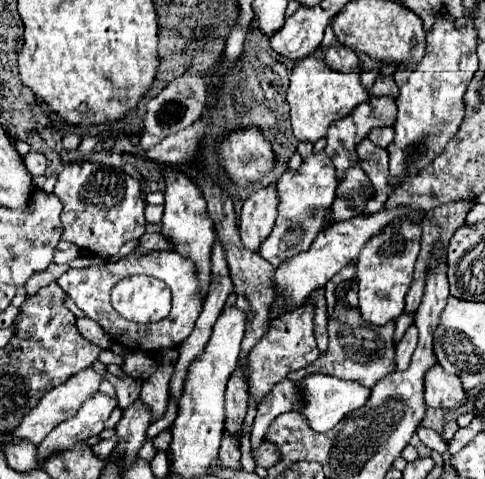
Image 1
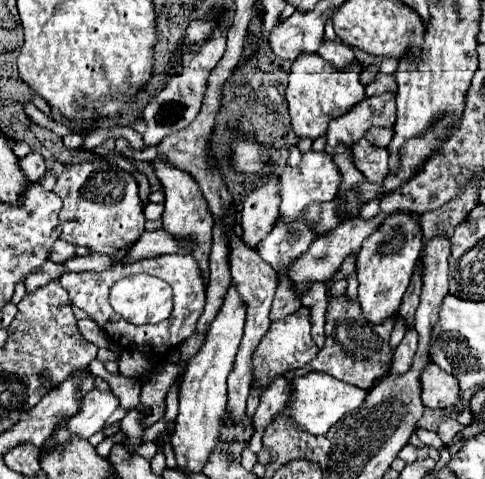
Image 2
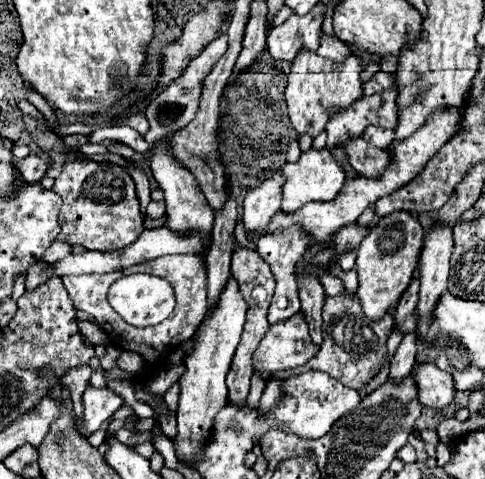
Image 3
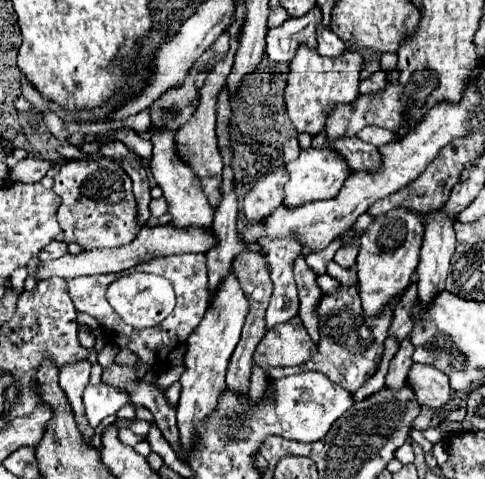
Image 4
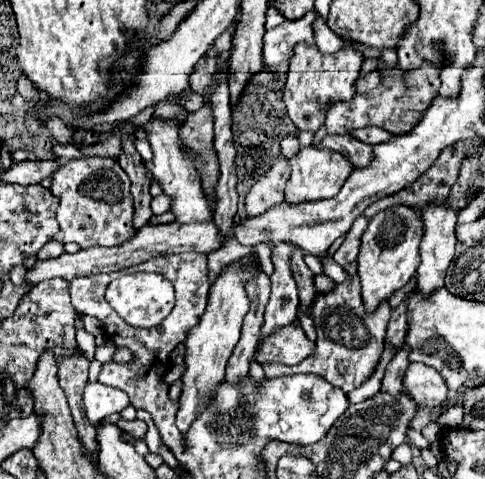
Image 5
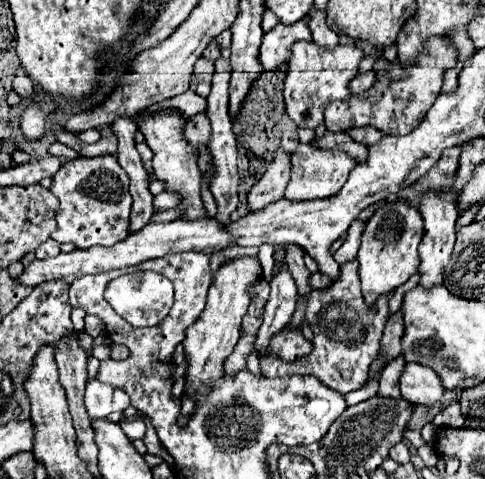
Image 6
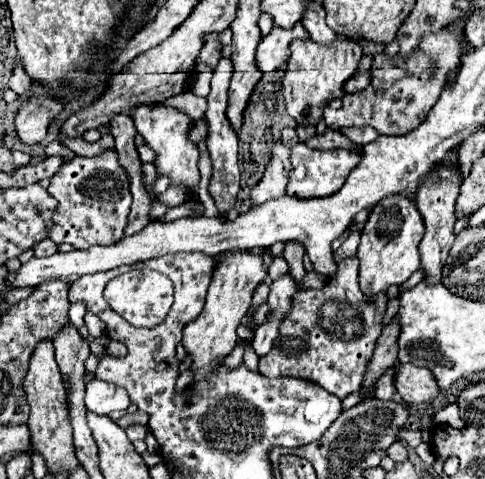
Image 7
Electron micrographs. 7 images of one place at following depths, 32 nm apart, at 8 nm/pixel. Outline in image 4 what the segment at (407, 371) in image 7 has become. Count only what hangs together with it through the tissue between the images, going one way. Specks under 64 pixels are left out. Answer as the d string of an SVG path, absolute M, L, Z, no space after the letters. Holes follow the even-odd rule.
M414 364L412 372L408 372L408 384L414 388L416 392L416 400L422 406L430 406L430 408L442 408L450 402L450 378L440 372L438 368L430 366L430 364Z

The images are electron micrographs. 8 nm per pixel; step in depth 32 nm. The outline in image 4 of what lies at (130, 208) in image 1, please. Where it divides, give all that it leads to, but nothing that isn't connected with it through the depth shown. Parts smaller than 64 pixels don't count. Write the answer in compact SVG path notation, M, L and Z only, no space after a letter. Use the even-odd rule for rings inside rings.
M90 158L64 162L54 178L52 190L62 198L58 208L58 222L62 230L56 236L60 242L76 242L84 250L118 248L130 244L142 230L138 224L138 204L132 192L132 180L122 166L110 158L108 162Z

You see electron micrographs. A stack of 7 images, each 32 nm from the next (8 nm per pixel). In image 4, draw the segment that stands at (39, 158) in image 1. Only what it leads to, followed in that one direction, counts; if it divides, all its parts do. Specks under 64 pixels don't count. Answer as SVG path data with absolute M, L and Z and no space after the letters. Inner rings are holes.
M28 156L12 168L10 180L22 182L22 184L34 184L34 182L40 182L48 170L50 170L50 162L36 156Z

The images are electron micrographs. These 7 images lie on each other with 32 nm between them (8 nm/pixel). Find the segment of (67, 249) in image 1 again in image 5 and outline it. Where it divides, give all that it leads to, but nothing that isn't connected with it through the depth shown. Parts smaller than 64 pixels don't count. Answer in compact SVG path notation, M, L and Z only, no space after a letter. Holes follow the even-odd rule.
M50 240L50 242L44 246L44 250L38 252L38 260L58 258L58 256L62 256L62 252L64 252L64 244L60 244L60 242L56 242L56 240Z

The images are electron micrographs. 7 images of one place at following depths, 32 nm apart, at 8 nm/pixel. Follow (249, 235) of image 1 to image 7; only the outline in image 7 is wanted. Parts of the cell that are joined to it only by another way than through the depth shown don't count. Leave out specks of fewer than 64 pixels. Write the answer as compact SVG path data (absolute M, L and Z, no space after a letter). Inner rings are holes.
M278 142L272 154L272 162L266 166L262 180L250 192L252 206L260 206L268 200L284 196L288 184L288 172L290 172L290 150Z

